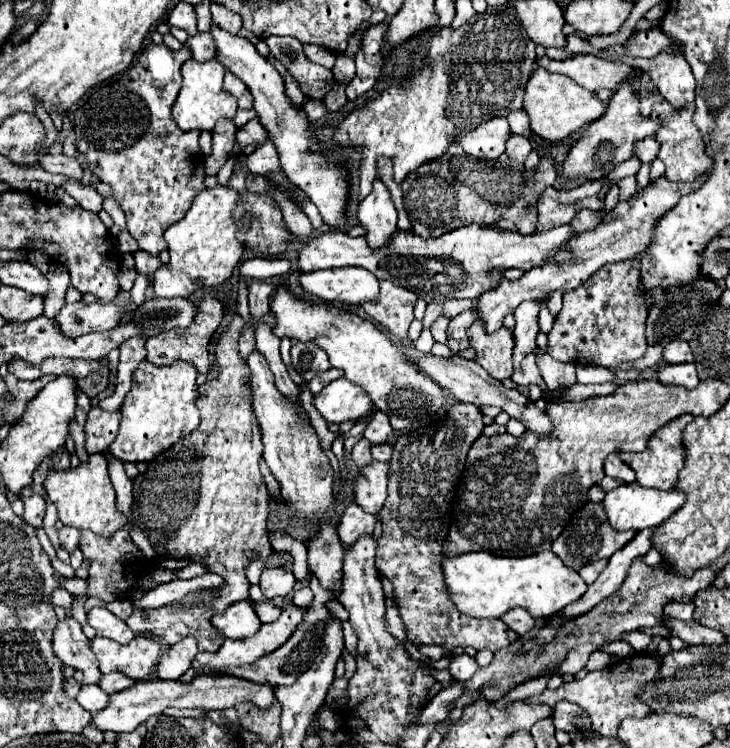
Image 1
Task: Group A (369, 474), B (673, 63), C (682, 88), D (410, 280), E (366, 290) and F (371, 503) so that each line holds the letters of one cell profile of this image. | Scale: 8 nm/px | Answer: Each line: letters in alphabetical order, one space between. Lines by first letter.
A F
B C
D
E

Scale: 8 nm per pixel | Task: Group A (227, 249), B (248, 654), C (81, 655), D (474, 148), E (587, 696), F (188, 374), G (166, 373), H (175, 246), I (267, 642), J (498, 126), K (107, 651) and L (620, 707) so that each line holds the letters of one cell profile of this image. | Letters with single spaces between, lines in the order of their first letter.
A H
B I
C
D J
E L
F G
K

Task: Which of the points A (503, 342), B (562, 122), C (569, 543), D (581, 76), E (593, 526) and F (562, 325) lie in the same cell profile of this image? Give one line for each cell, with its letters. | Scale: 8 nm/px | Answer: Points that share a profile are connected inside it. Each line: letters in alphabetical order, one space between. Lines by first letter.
A
B
C E
D
F

